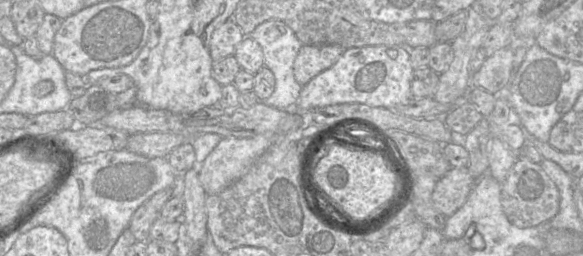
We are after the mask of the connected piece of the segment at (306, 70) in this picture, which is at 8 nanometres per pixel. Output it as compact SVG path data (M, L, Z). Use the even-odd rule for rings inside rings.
M302 45L293 65L296 81L302 86L330 68L345 51L340 45Z

